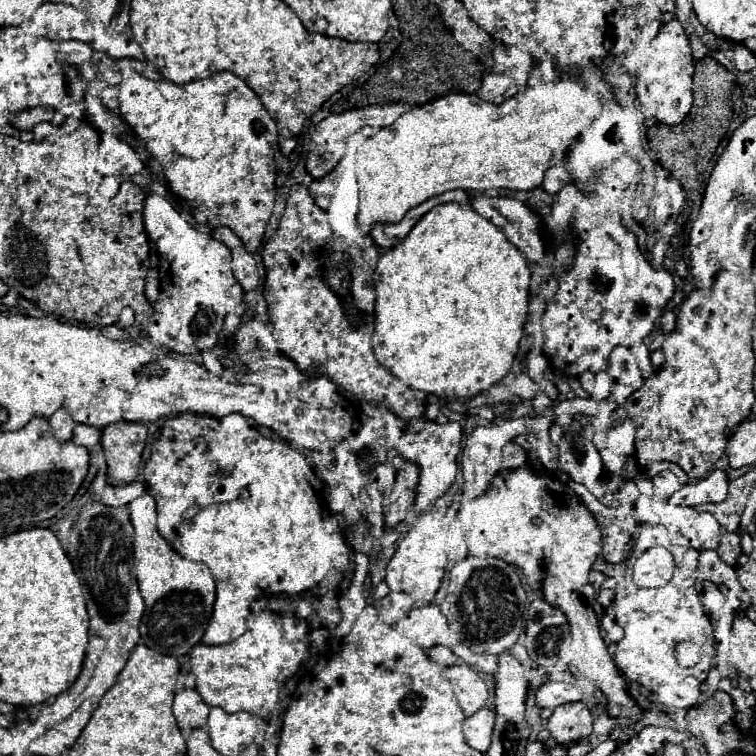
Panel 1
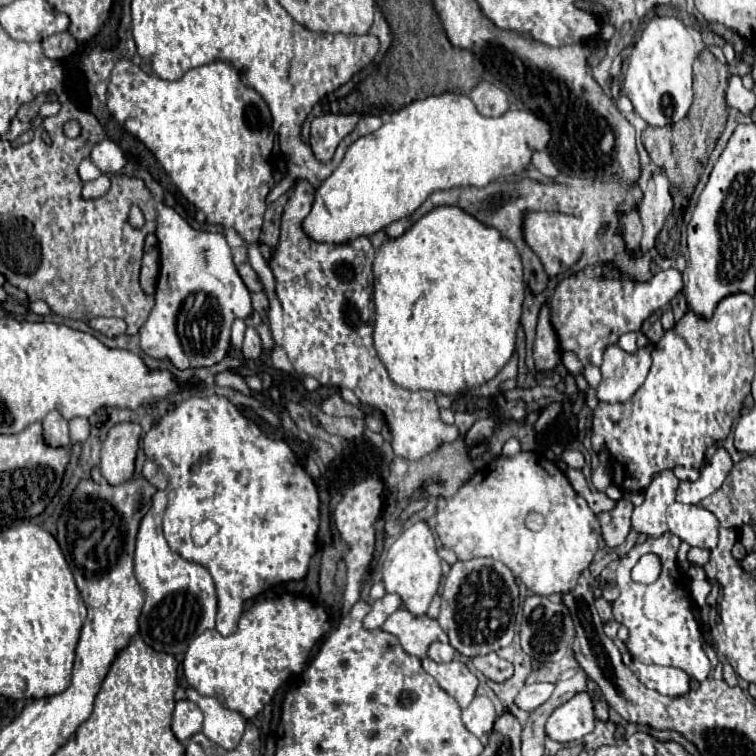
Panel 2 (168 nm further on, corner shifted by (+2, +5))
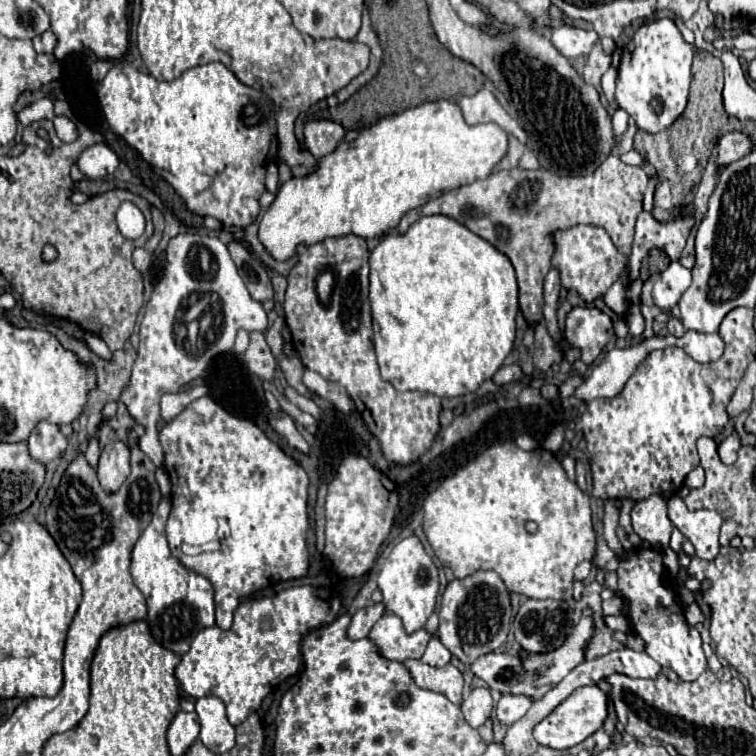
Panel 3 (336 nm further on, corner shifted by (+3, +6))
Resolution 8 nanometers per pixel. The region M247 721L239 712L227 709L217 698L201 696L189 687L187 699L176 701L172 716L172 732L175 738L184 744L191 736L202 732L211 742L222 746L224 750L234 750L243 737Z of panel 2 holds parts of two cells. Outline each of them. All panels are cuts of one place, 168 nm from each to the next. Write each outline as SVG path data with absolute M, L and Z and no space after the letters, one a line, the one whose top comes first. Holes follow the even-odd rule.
M189 687L187 699L199 706L204 720L202 733L224 750L234 750L243 737L247 719L239 712L229 710L217 698L201 696L196 690Z
M191 700L176 701L172 716L172 732L181 743L186 743L191 736L202 732L204 716L199 706Z

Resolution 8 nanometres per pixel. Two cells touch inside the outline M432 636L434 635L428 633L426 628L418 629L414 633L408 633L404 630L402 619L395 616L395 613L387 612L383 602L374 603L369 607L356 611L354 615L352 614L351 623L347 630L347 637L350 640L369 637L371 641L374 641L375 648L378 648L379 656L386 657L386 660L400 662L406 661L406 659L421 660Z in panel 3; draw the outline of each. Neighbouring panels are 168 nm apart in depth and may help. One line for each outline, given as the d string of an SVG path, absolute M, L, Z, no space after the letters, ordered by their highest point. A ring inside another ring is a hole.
M383 602L374 603L369 607L364 607L352 614L351 623L347 630L347 637L350 640L358 640L368 637L372 627L379 619L382 618L384 612L387 612Z
M384 612L368 635L374 641L375 648L378 648L379 656L400 662L406 659L421 660L432 636L426 628L408 633L404 630L402 619L392 612Z

